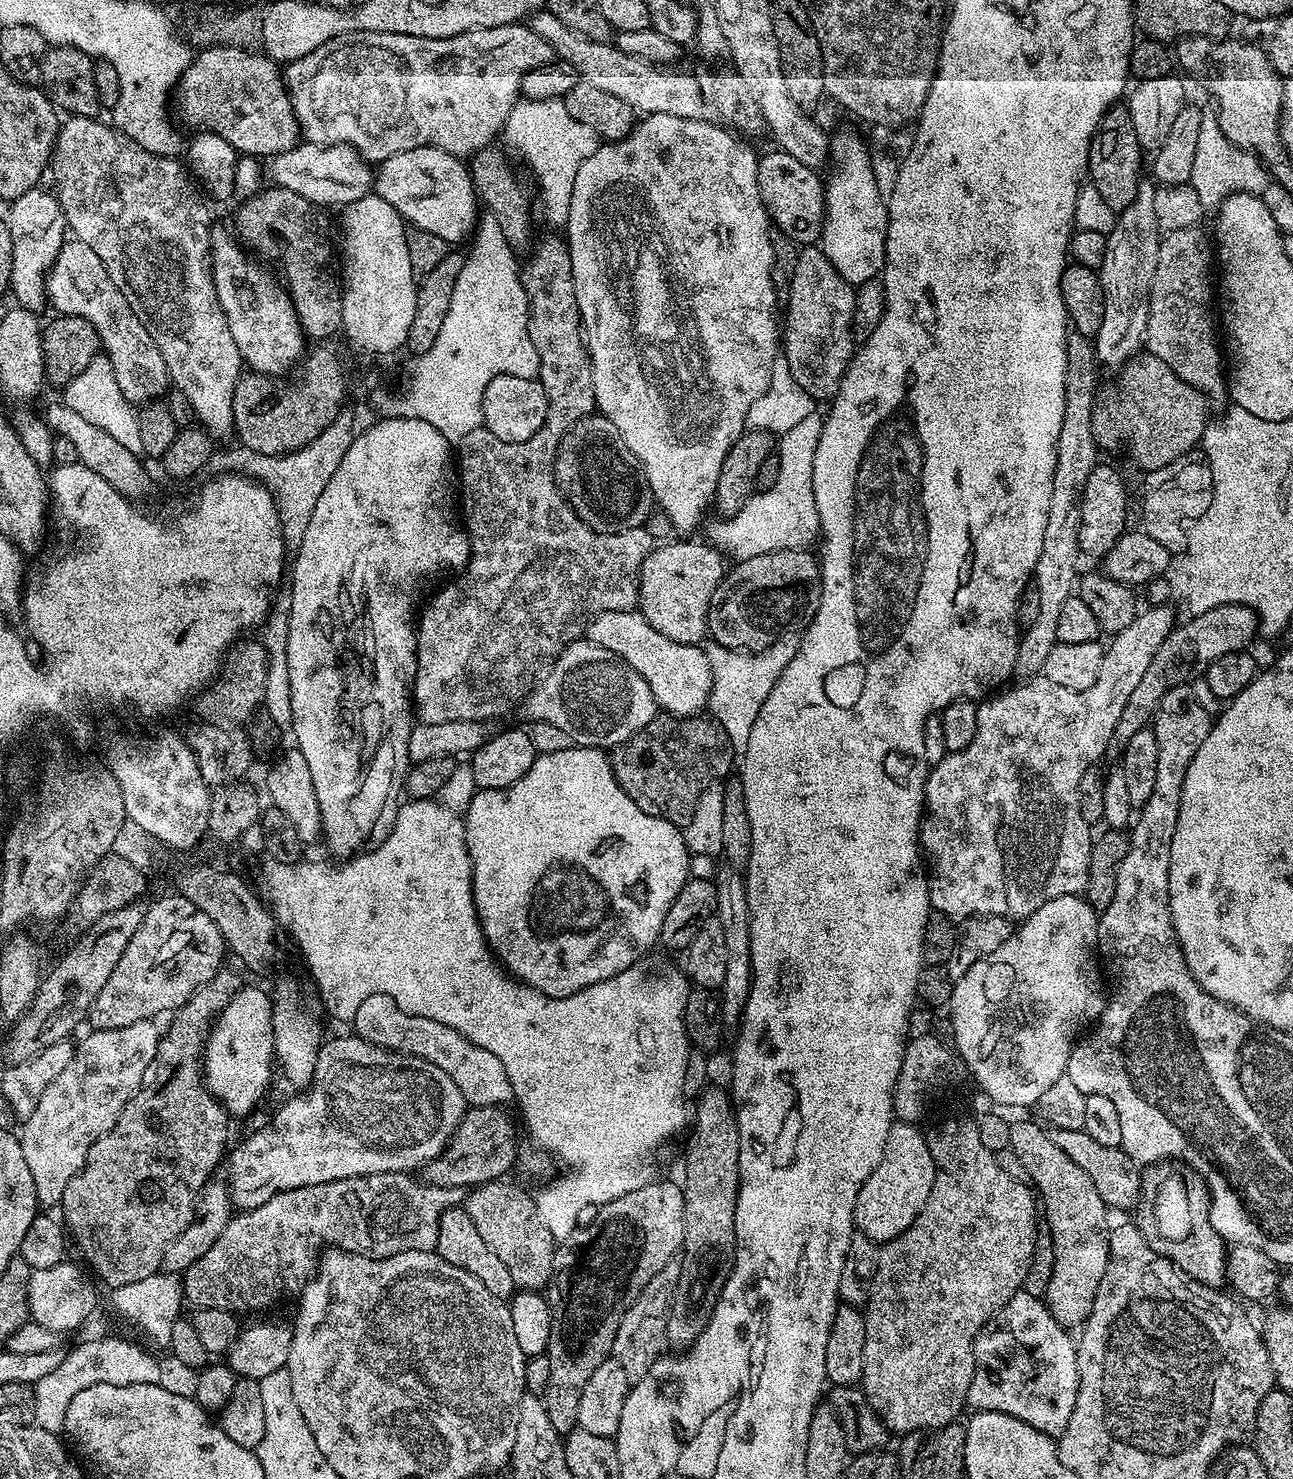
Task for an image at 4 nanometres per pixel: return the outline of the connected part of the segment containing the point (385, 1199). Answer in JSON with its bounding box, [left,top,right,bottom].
[182,1172,466,1314]

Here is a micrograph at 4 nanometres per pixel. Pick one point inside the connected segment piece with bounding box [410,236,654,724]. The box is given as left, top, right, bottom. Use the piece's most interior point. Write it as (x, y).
(536, 575)

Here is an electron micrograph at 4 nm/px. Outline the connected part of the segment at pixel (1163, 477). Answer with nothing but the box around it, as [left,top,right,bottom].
[1140,458,1214,554]

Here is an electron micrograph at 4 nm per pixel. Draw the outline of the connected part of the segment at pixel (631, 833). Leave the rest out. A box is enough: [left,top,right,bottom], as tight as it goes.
[462,746,690,1000]

